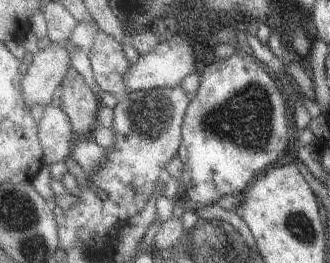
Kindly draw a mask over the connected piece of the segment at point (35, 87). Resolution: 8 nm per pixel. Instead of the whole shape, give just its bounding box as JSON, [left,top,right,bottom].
[21,39,85,107]

